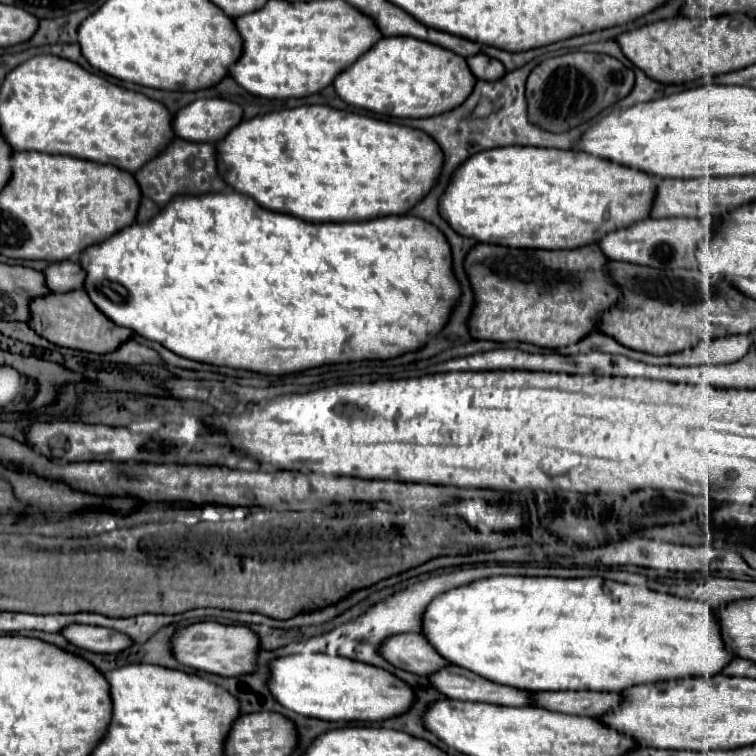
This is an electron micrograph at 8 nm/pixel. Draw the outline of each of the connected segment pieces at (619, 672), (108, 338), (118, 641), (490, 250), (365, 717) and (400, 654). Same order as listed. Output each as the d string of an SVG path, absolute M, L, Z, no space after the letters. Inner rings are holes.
M494 576L476 580L468 586L448 590L432 600L424 614L424 636L428 642L452 664L462 666L466 670L472 670L474 674L480 674L482 678L488 678L492 682L500 682L506 686L530 690L530 692L552 692L552 690L598 690L598 692L622 692L630 686L648 684L648 682L664 682L664 680L676 680L676 678L694 678L694 676L716 676L720 674L734 654L728 650L728 646L722 640L720 624L714 614L714 610L708 606L708 602L700 600L688 600L678 598L670 594L660 594L644 586L632 586L632 584L620 584L614 580L604 580L598 576L592 578L524 578L524 576Z
M74 290L68 294L48 294L36 302L32 302L32 328L44 336L46 340L72 348L72 350L82 350L82 352L94 352L94 354L108 354L120 348L120 344L128 342L134 332L128 328L116 326L110 318L100 314L96 306L92 306L92 300L84 290Z
M66 626L62 634L78 648L92 650L92 652L120 652L132 644L126 634L118 630L108 630L102 626Z
M478 244L468 260L468 274L476 290L476 308L470 318L470 332L476 340L494 342L530 342L544 348L562 348L580 342L582 338L600 332L598 320L604 310L618 304L620 292L610 282L610 260L598 246L576 250L520 250L496 244Z
M292 654L272 660L270 670L272 696L284 708L310 718L332 722L382 722L408 712L416 700L414 688L398 676L364 662L352 662L350 658L326 654Z
M398 634L388 638L382 648L382 656L394 664L396 668L426 676L434 674L436 670L448 666L450 662L444 662L428 642L424 642L422 634Z

